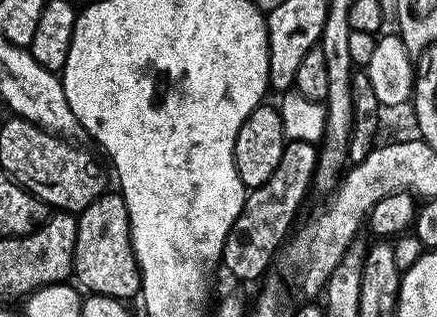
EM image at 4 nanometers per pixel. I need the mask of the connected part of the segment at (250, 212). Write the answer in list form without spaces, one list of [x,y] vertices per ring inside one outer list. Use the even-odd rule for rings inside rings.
[[[287,142],[287,146],[281,151],[281,163],[277,163],[277,171],[273,171],[273,175],[269,175],[269,179],[265,179],[261,187],[250,190],[247,198],[243,200],[241,215],[237,215],[225,239],[221,258],[224,270],[227,268],[239,281],[255,281],[270,267],[279,244],[281,249],[296,224],[295,216],[307,197],[307,188],[312,188],[318,162],[319,149],[316,142]]]

